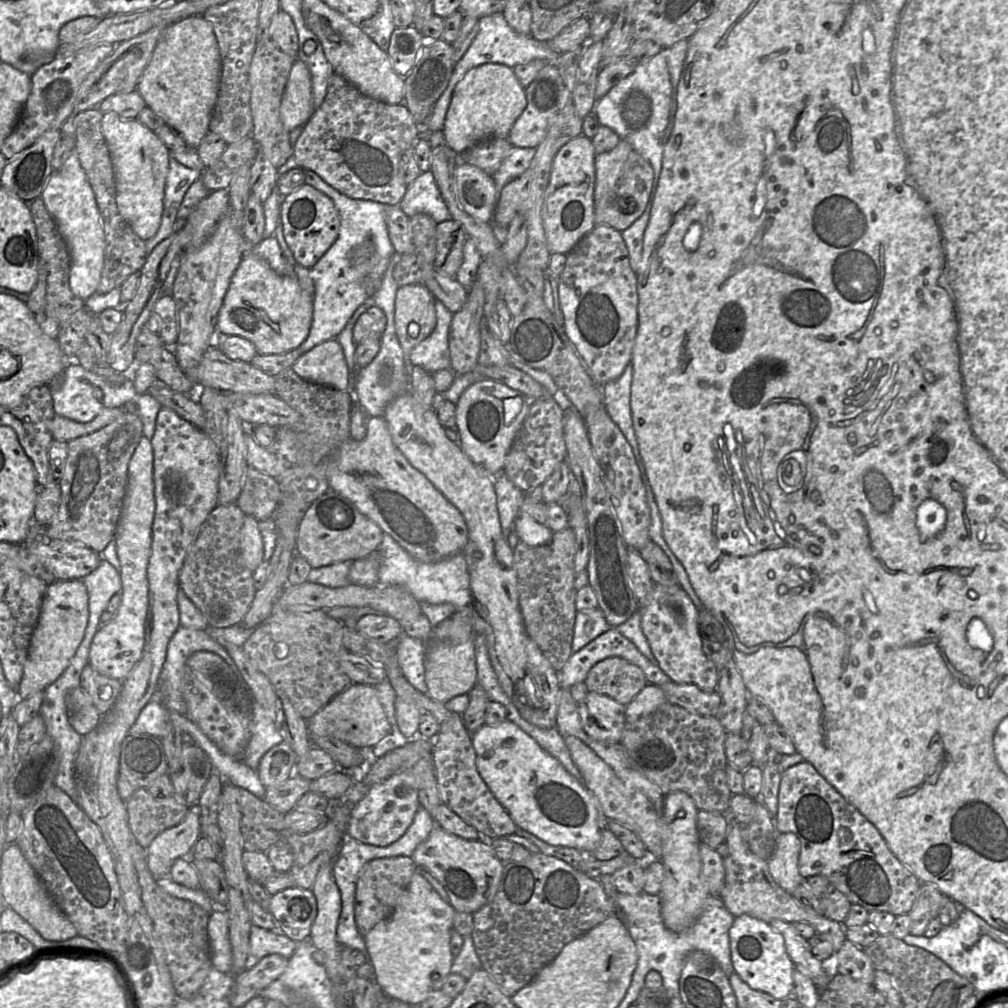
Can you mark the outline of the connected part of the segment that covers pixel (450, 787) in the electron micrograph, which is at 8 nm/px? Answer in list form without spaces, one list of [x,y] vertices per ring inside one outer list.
[[[452,713],[450,718],[440,725],[440,730],[434,738],[433,764],[441,803],[448,806],[468,825],[473,826],[480,836],[492,840],[515,833],[516,824],[477,771],[471,734],[464,726],[462,714]]]

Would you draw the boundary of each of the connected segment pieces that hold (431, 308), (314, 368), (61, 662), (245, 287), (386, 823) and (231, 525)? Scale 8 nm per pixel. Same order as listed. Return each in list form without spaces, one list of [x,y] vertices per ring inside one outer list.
[[[424,285],[399,287],[395,298],[395,332],[406,363],[413,348],[435,329],[435,297]]]
[[[336,339],[325,341],[302,354],[292,369],[304,380],[351,391],[351,377],[340,343]]]
[[[58,580],[47,586],[17,688],[19,699],[44,691],[62,675],[83,640],[88,621],[88,593],[83,580]]]
[[[247,252],[234,273],[219,311],[217,332],[250,340],[257,354],[284,354],[307,339],[314,310],[314,299],[299,285],[297,278],[277,274],[263,259]]]
[[[411,771],[395,773],[371,786],[359,800],[351,813],[347,836],[365,844],[388,846],[406,832],[419,807],[416,777]]]
[[[237,504],[217,505],[190,547],[179,573],[180,588],[202,612],[211,627],[226,628],[241,624],[257,591],[254,586],[253,571],[245,565],[241,550],[241,531],[245,515]]]

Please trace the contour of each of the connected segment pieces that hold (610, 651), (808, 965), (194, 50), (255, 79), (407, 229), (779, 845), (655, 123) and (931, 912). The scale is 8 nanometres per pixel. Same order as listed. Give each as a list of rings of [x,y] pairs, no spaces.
[[[610,627],[606,632],[600,634],[583,648],[572,653],[563,669],[559,672],[558,681],[560,688],[570,689],[573,685],[584,682],[590,669],[596,663],[609,657],[620,657],[636,665],[643,671],[647,682],[650,684],[661,686],[662,684],[671,682],[669,676],[666,675],[657,664],[646,658],[638,648],[629,639],[620,634],[615,627]]]
[[[772,920],[769,924],[784,937],[786,952],[795,969],[809,977],[819,990],[825,988],[837,974],[831,960],[821,961],[816,958],[811,952],[809,941],[799,935],[792,923]]]
[[[193,15],[165,28],[137,90],[146,105],[179,133],[189,148],[196,150],[209,132],[220,76],[221,56],[213,26],[202,15]]]
[[[271,39],[259,41],[249,69],[250,108],[253,122],[251,137],[277,169],[293,155],[290,132],[284,128],[280,119],[280,105],[295,59],[283,52]]]
[[[384,204],[384,218],[390,241],[398,254],[409,254],[414,250],[409,217],[399,205]]]
[[[779,833],[773,854],[767,860],[775,882],[787,893],[793,894],[804,882],[798,868],[800,841],[793,833]]]
[[[683,39],[663,48],[651,58],[636,64],[634,71],[620,80],[594,108],[601,125],[612,128],[621,139],[631,144],[653,168],[652,189],[643,213],[628,228],[621,231],[628,250],[629,263],[636,273],[641,261],[643,237],[647,227],[651,205],[662,168],[665,145],[671,134],[677,111],[677,86],[688,50],[688,40]]]
[[[922,883],[914,905],[908,913],[911,919],[910,934],[924,935],[930,921],[938,916],[948,900],[950,898],[936,887]]]

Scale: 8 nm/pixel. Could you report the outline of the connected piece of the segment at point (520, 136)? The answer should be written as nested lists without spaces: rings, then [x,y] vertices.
[[[555,64],[545,65],[535,79],[525,87],[525,94],[527,105],[522,114],[513,123],[507,138],[512,146],[537,148],[544,140],[552,120],[570,100],[572,94],[567,89],[563,77]]]

